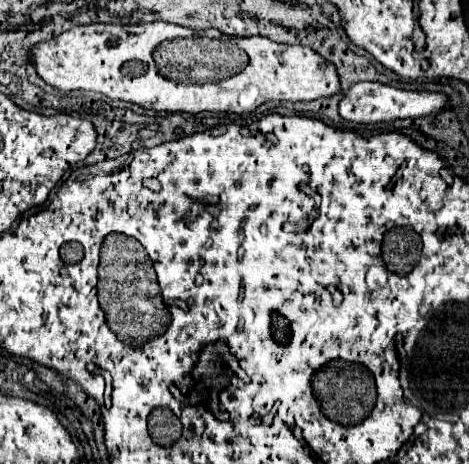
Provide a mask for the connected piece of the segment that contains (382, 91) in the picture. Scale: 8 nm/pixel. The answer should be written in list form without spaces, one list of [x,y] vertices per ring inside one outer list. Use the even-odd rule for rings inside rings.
[[[358,82],[340,102],[340,116],[348,122],[358,124],[376,124],[376,122],[392,122],[396,118],[422,118],[430,114],[438,114],[450,102],[444,92],[426,92],[426,90],[400,90],[380,82]]]

